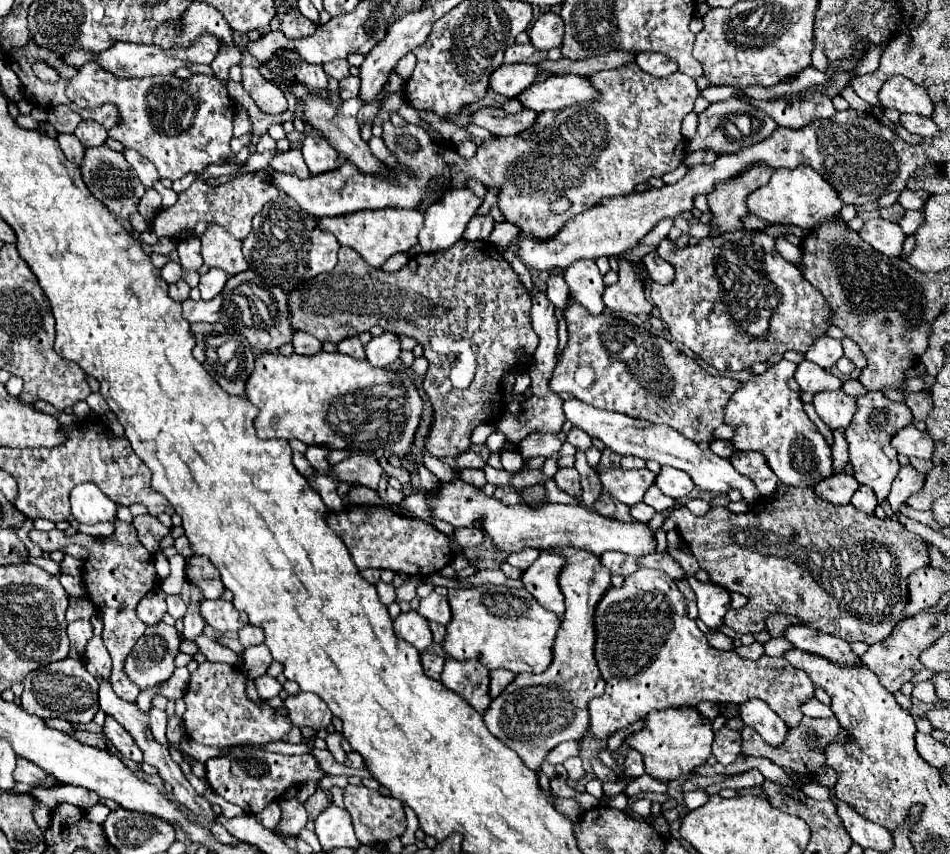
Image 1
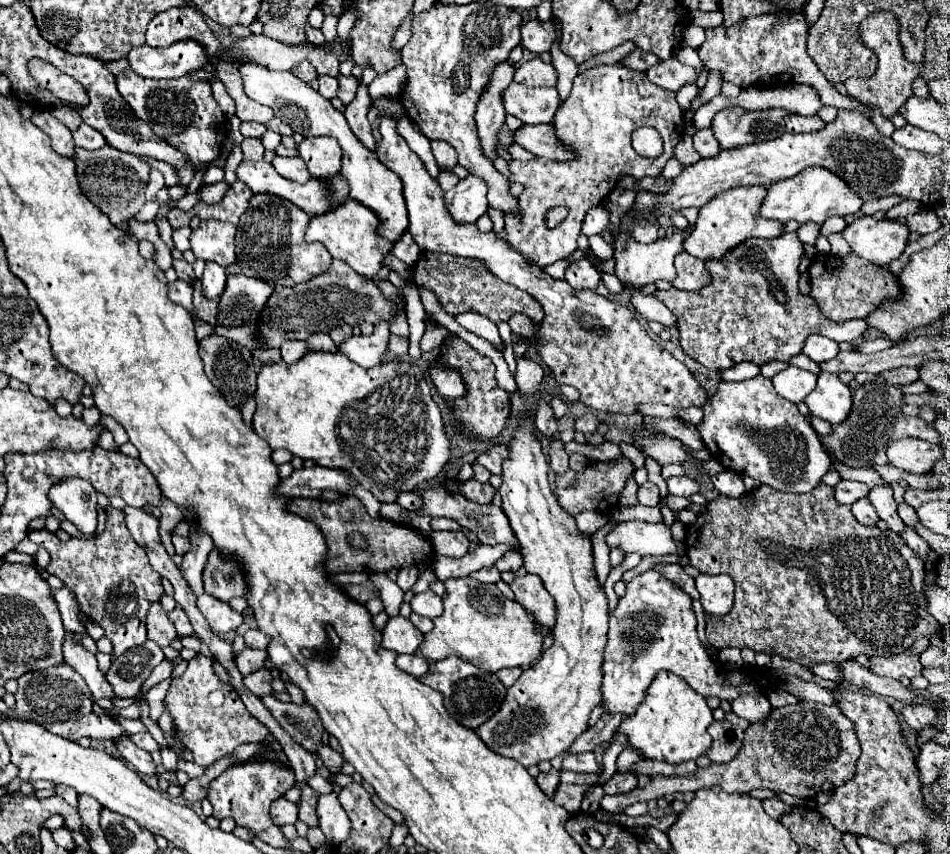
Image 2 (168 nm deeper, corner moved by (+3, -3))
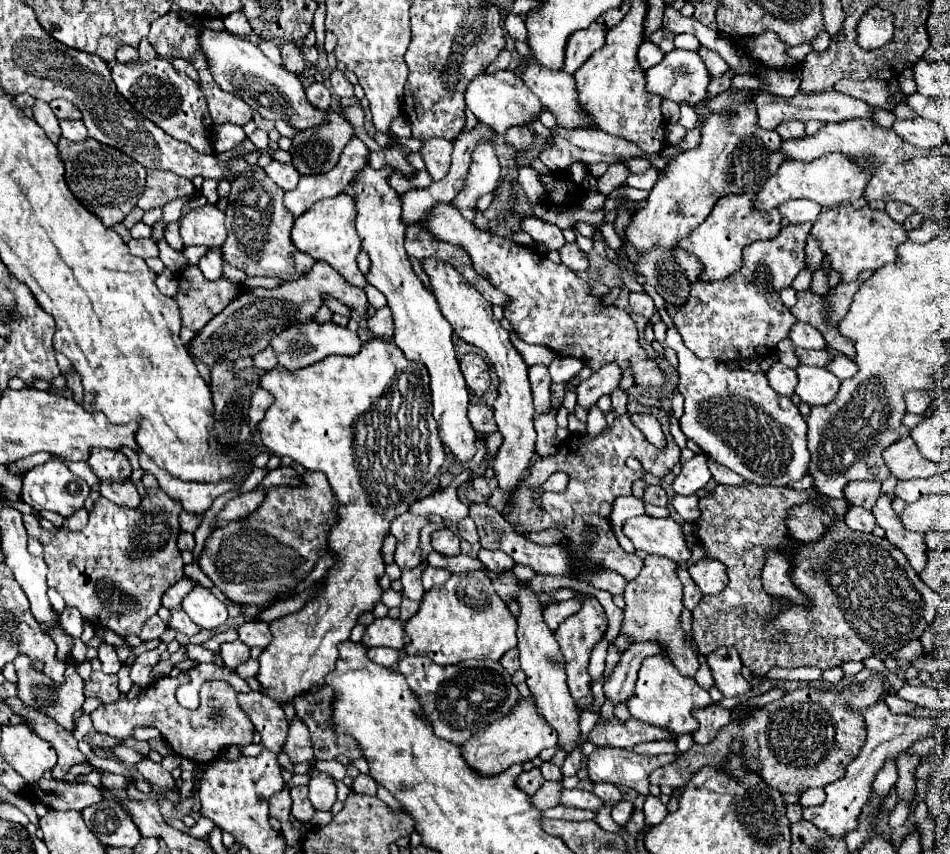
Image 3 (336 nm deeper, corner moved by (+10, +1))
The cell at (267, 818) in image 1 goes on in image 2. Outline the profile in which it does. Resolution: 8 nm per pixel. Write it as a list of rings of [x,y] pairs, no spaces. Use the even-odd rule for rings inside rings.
[[[278,798],[278,800],[272,802],[270,816],[272,816],[276,826],[294,824],[298,820],[298,806],[294,802],[288,802],[286,798]]]

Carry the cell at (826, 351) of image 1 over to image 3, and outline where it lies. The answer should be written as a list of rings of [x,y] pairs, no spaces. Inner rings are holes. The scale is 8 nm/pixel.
[[[795,322],[791,332],[789,332],[789,338],[793,340],[795,346],[801,346],[801,348],[821,350],[825,346],[823,334],[817,328],[813,328],[811,324],[805,324],[805,322]]]

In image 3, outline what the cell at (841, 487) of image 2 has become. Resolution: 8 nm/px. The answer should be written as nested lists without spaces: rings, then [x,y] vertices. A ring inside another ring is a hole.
[[[871,480],[871,482],[853,482],[849,488],[845,488],[845,498],[853,506],[863,506],[865,510],[873,510],[877,498],[879,498],[879,488],[881,482]]]

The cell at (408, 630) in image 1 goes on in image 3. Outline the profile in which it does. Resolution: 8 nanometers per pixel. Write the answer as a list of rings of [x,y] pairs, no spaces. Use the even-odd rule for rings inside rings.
[[[377,618],[373,624],[369,624],[365,628],[363,634],[363,644],[365,646],[387,646],[387,648],[395,648],[401,650],[405,646],[405,630],[401,626],[399,620],[393,618]]]

